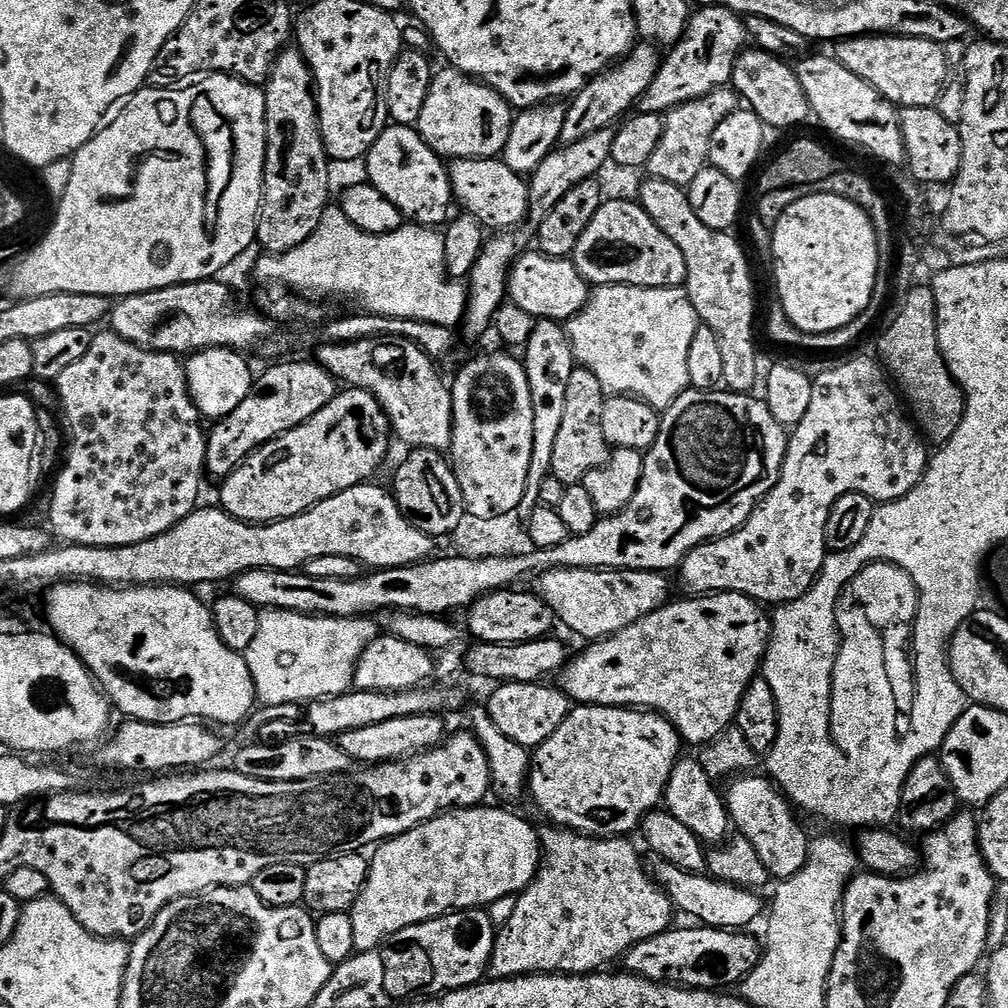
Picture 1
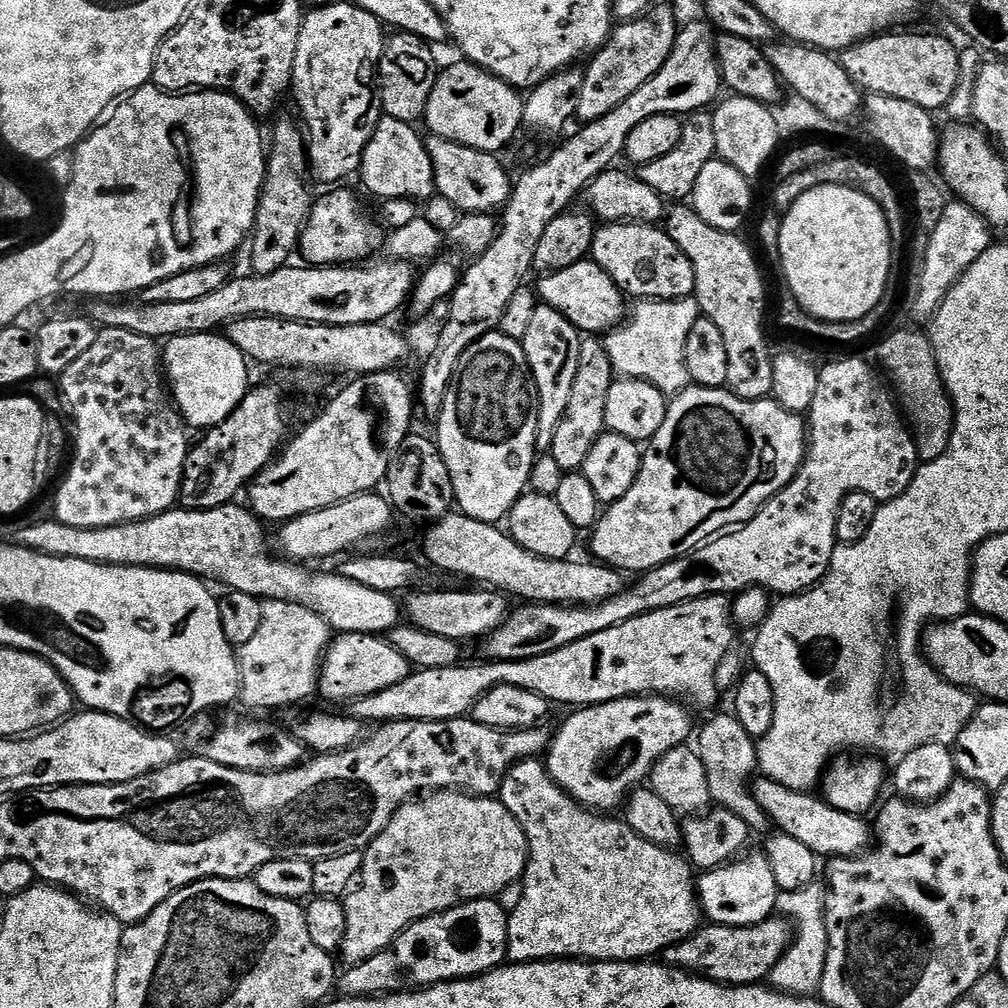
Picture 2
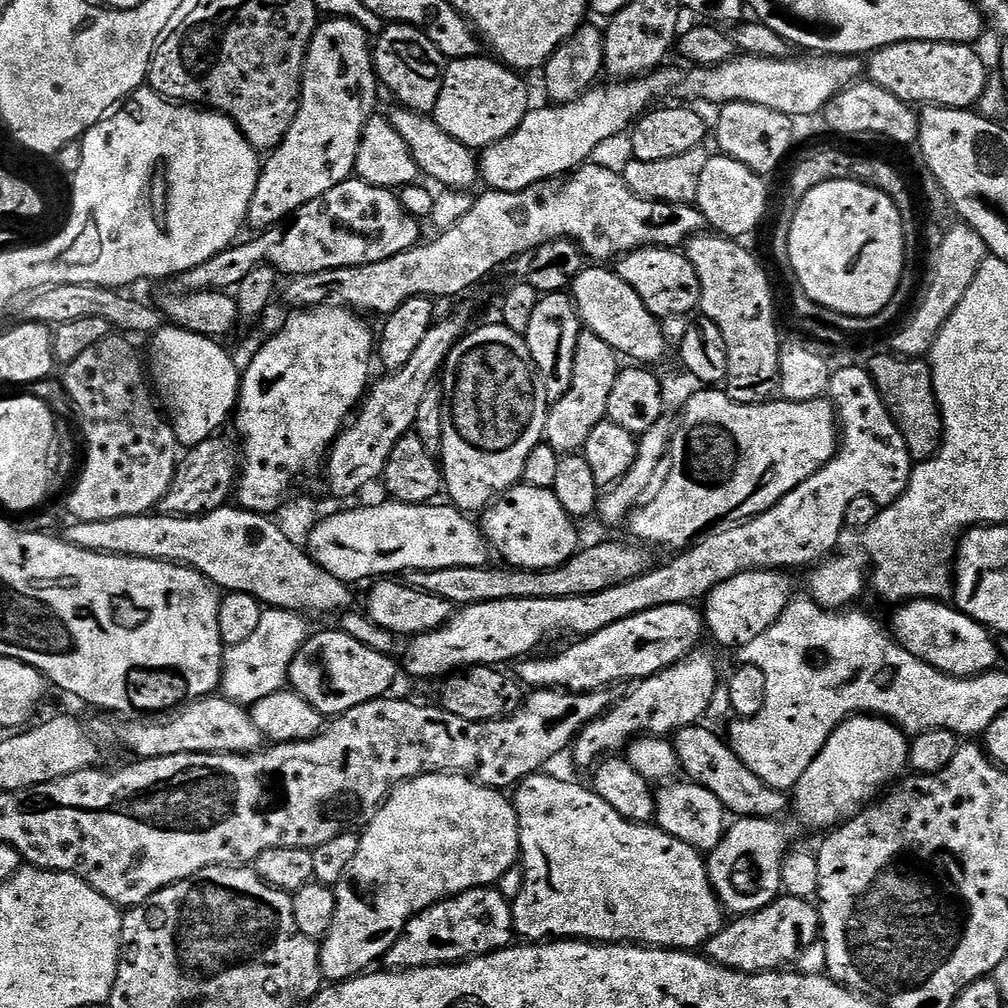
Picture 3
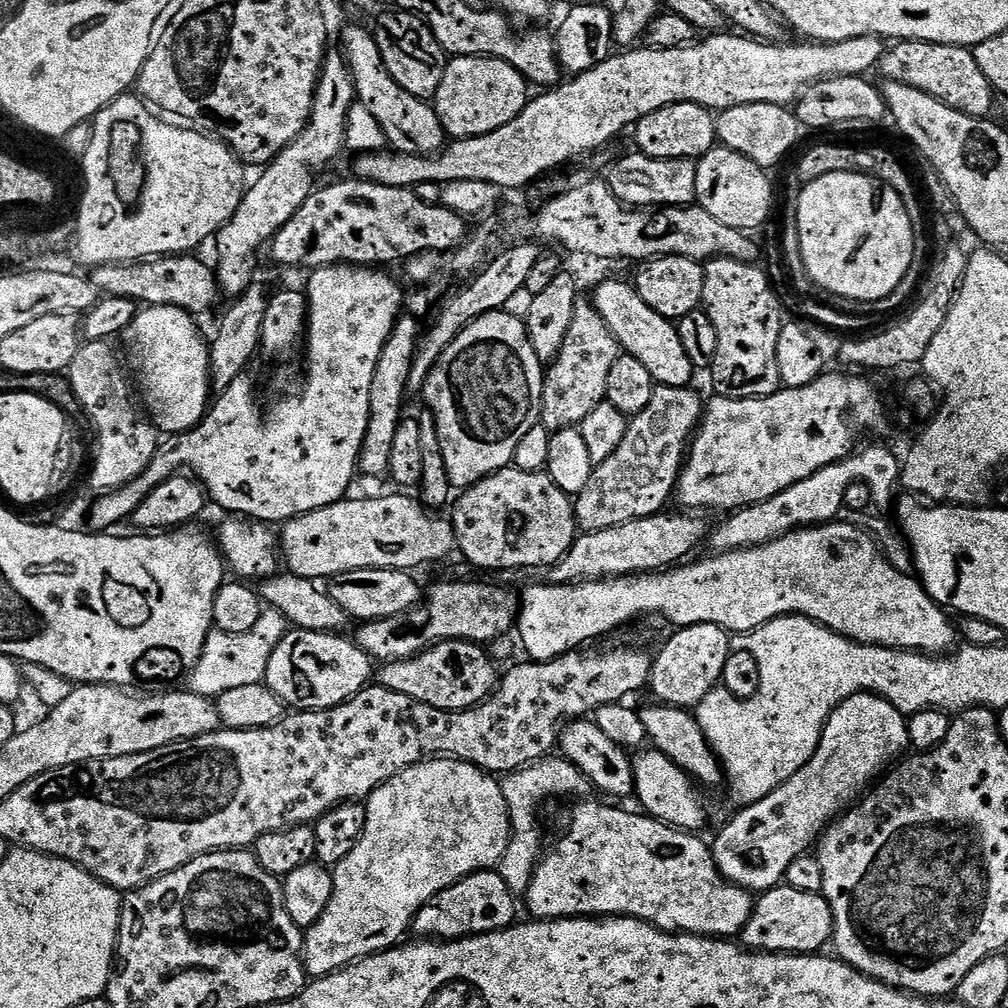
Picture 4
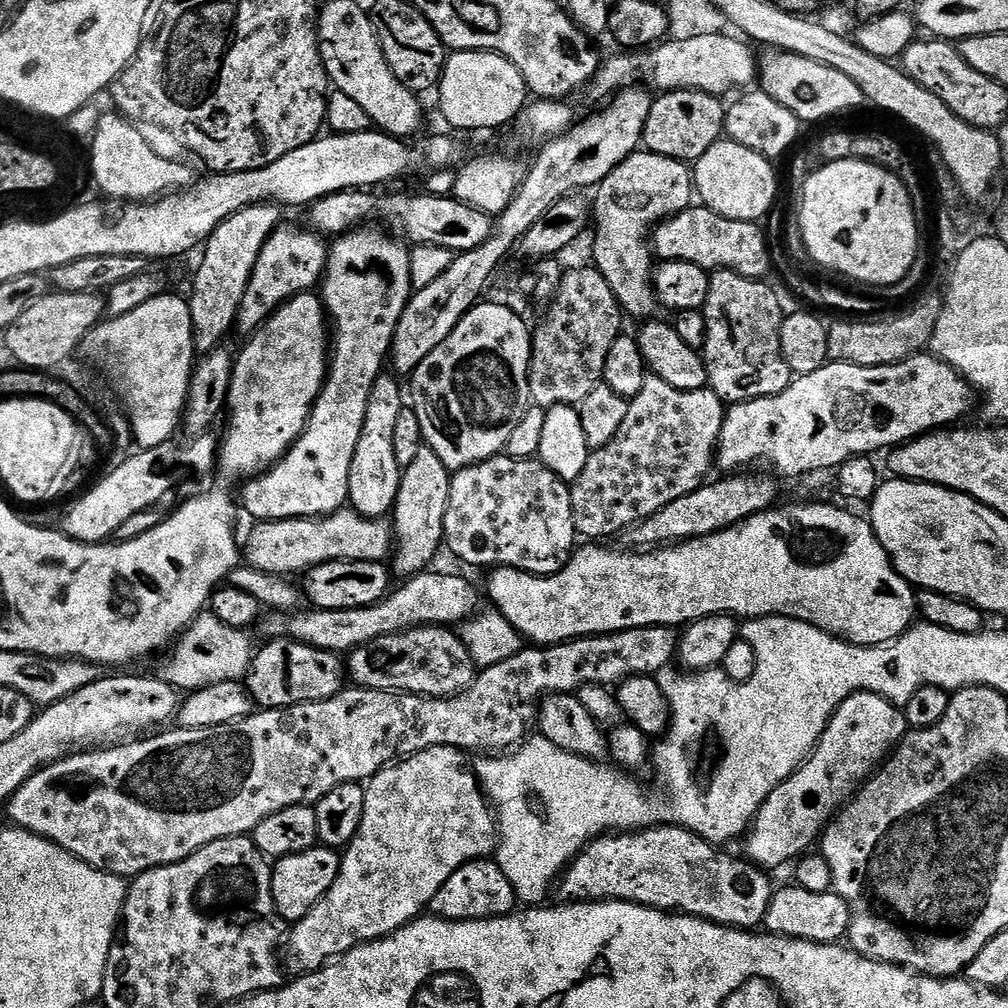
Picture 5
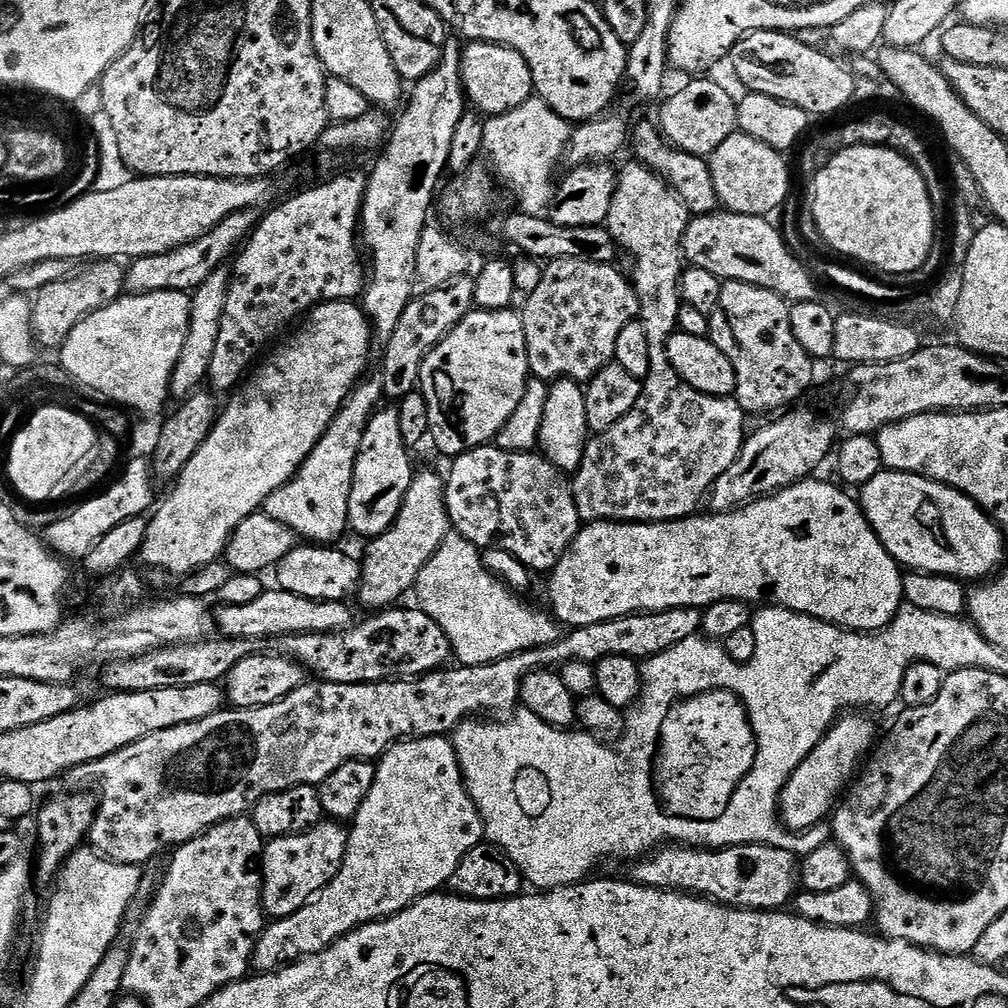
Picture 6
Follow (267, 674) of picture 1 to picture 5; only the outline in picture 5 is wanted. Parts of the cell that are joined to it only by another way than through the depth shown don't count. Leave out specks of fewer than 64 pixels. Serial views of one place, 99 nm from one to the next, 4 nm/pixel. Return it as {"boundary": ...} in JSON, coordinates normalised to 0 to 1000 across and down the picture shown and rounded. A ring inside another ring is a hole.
{"boundary":[[[203,605],[194,612],[190,622],[182,628],[181,634],[176,636],[175,644],[171,651],[159,656],[153,670],[156,675],[165,677],[171,683],[181,687],[190,687],[190,679],[198,679],[207,683],[209,679],[219,679],[225,675],[241,676],[246,669],[246,662],[250,660],[252,642],[245,626],[224,621],[224,617],[217,617],[214,610],[208,605]]]}

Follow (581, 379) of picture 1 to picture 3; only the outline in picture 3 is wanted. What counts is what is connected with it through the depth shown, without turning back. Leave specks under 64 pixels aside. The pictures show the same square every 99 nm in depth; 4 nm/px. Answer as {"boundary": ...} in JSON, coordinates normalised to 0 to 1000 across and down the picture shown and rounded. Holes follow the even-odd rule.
{"boundary":[[[582,327],[574,329],[569,343],[564,385],[547,398],[548,406],[540,417],[539,439],[546,441],[554,450],[571,450],[578,445],[585,427],[603,412],[603,395],[613,368],[611,357],[613,350],[604,341],[597,339],[593,331]]]}

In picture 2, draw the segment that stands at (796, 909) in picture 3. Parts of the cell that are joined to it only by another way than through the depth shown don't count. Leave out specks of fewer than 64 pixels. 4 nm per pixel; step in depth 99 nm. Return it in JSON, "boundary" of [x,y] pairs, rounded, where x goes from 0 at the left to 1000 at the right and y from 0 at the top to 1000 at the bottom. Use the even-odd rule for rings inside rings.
{"boundary":[[[774,907],[748,919],[703,916],[691,921],[687,929],[660,940],[657,952],[668,960],[678,960],[680,964],[712,976],[754,976],[765,969],[768,958],[786,936],[787,928],[787,918]]]}

